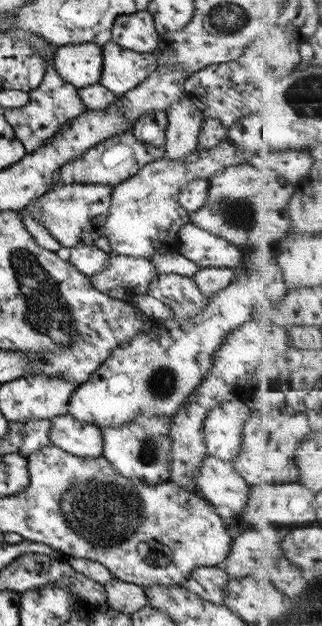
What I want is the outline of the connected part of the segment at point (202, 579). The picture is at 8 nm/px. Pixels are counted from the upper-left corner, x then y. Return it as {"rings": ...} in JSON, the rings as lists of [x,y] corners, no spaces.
{"rings":[[[200,566],[193,568],[190,575],[187,575],[187,578],[182,580],[179,585],[203,600],[221,605],[224,588],[229,579],[230,576],[225,574],[225,571],[219,566]]]}

